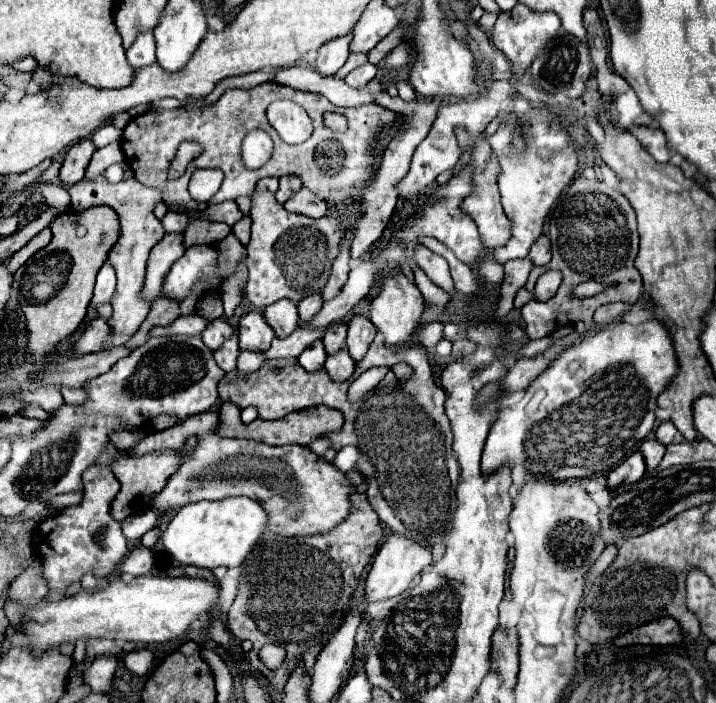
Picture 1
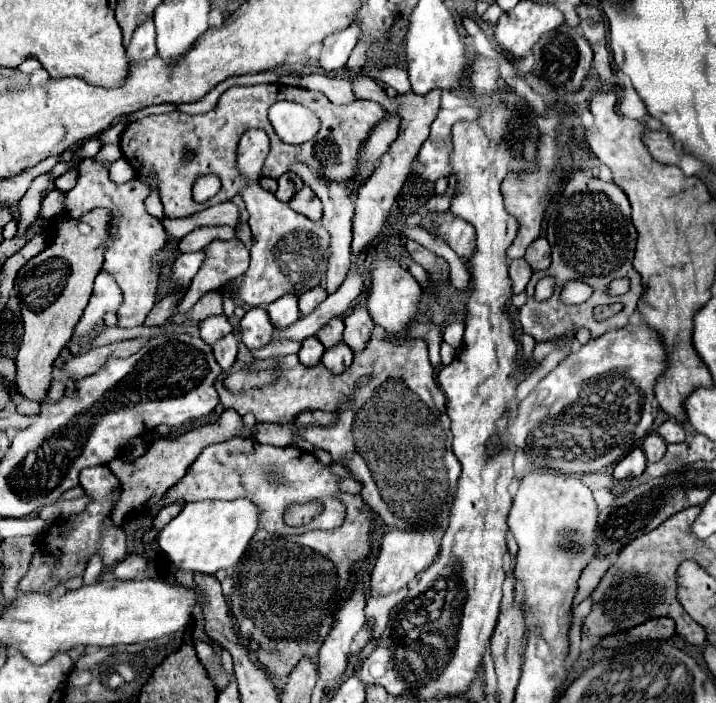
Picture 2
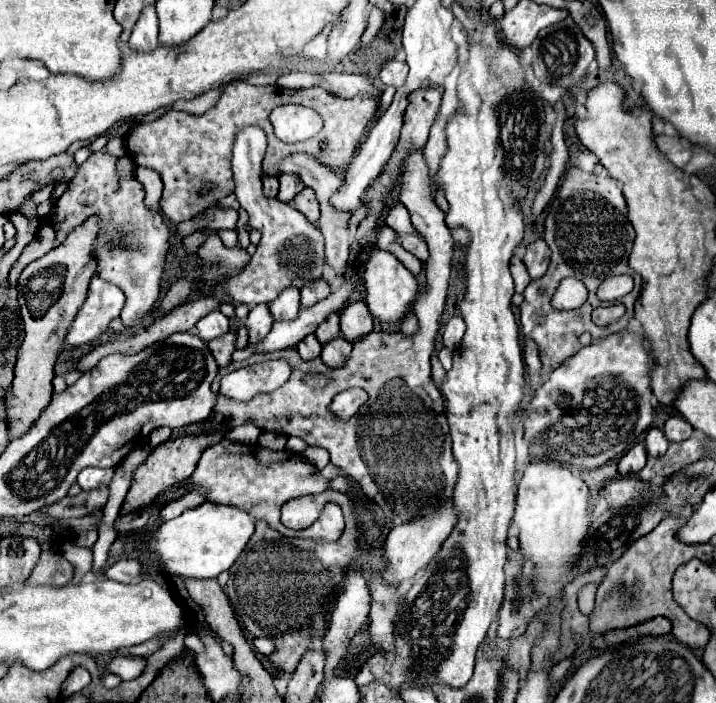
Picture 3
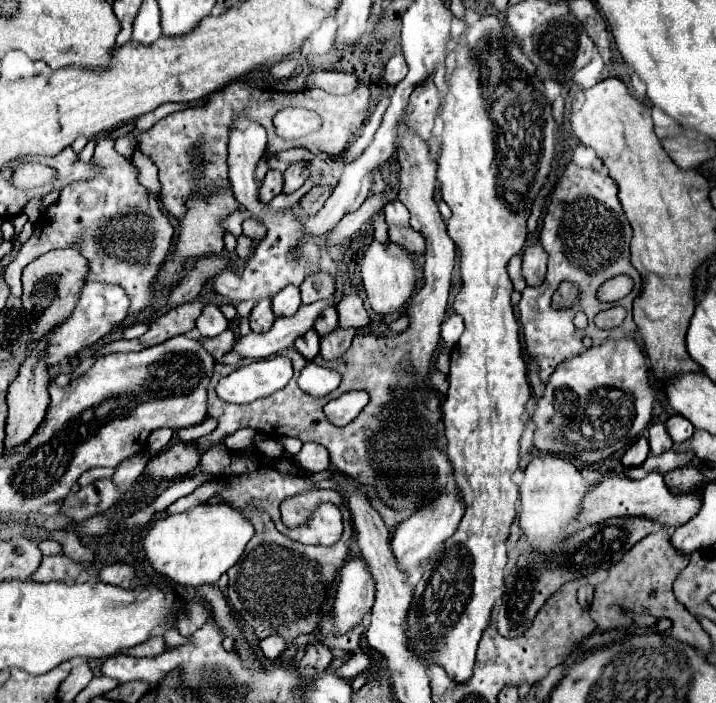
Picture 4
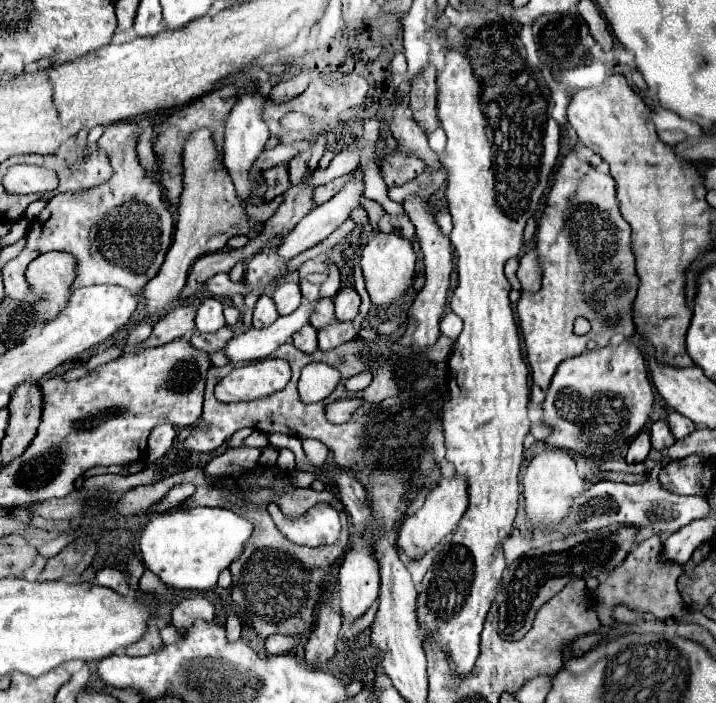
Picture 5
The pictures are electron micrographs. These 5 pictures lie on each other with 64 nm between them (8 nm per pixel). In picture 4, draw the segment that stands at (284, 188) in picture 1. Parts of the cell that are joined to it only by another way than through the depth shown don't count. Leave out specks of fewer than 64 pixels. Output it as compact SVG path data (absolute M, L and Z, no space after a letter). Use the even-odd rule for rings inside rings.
M292 164L286 172L284 172L284 194L292 194L294 190L298 190L308 178L308 168L304 168L304 164Z

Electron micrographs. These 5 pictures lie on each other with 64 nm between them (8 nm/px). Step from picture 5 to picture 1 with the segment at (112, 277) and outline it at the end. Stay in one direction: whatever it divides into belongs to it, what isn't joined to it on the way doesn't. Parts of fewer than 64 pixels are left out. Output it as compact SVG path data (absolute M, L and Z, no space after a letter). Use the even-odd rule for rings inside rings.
M104 174L94 176L94 178L84 176L78 184L70 186L68 192L72 198L70 206L76 208L76 212L104 204L104 206L114 208L118 214L120 236L118 236L118 242L108 252L108 264L112 264L112 268L116 270L116 278L118 278L118 288L116 288L116 296L114 296L114 316L108 322L114 330L114 336L104 348L110 348L116 344L126 344L126 340L140 328L142 320L150 312L150 300L144 300L142 286L144 286L144 276L146 276L148 254L166 234L160 220L152 214L154 204L160 202L160 192L156 188L148 188L148 186L140 184L134 177L118 182L118 184L110 184L104 178Z

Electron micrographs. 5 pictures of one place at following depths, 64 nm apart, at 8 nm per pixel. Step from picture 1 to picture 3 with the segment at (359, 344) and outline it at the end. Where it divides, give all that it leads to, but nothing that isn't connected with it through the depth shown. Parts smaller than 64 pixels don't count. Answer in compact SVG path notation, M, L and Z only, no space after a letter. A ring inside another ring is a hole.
M350 300L340 310L340 330L350 342L372 332L372 314L362 300Z

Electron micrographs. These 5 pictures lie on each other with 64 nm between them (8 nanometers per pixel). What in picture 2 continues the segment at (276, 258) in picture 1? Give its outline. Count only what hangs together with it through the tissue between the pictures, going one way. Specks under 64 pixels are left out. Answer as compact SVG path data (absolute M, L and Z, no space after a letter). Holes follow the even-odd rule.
M252 128L242 134L236 152L238 170L248 182L240 190L240 196L250 214L248 224L252 228L256 242L250 250L250 268L244 276L232 282L232 294L250 308L270 304L288 292L300 296L302 292L322 282L328 266L328 232L322 228L322 224L312 222L298 212L292 212L288 204L280 202L274 194L260 188L260 172L268 156L268 148L270 142L266 132Z

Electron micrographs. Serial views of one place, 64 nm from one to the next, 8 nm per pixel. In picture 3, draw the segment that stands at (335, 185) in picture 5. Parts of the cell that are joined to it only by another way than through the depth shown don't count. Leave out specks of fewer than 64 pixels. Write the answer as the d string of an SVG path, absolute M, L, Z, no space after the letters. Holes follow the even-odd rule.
M304 188L296 198L294 198L294 204L296 208L314 224L318 222L316 218L320 216L320 204L316 200L316 192L312 192L310 188Z

